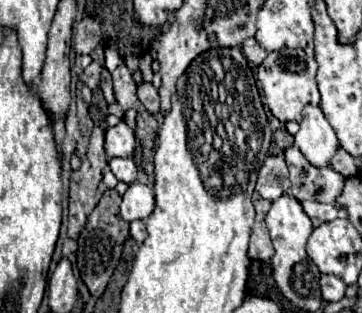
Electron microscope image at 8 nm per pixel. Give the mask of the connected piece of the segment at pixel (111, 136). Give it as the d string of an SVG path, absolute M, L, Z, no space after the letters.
M120 120L114 128L106 130L104 150L108 156L132 156L134 146L136 146L136 136L124 120Z

